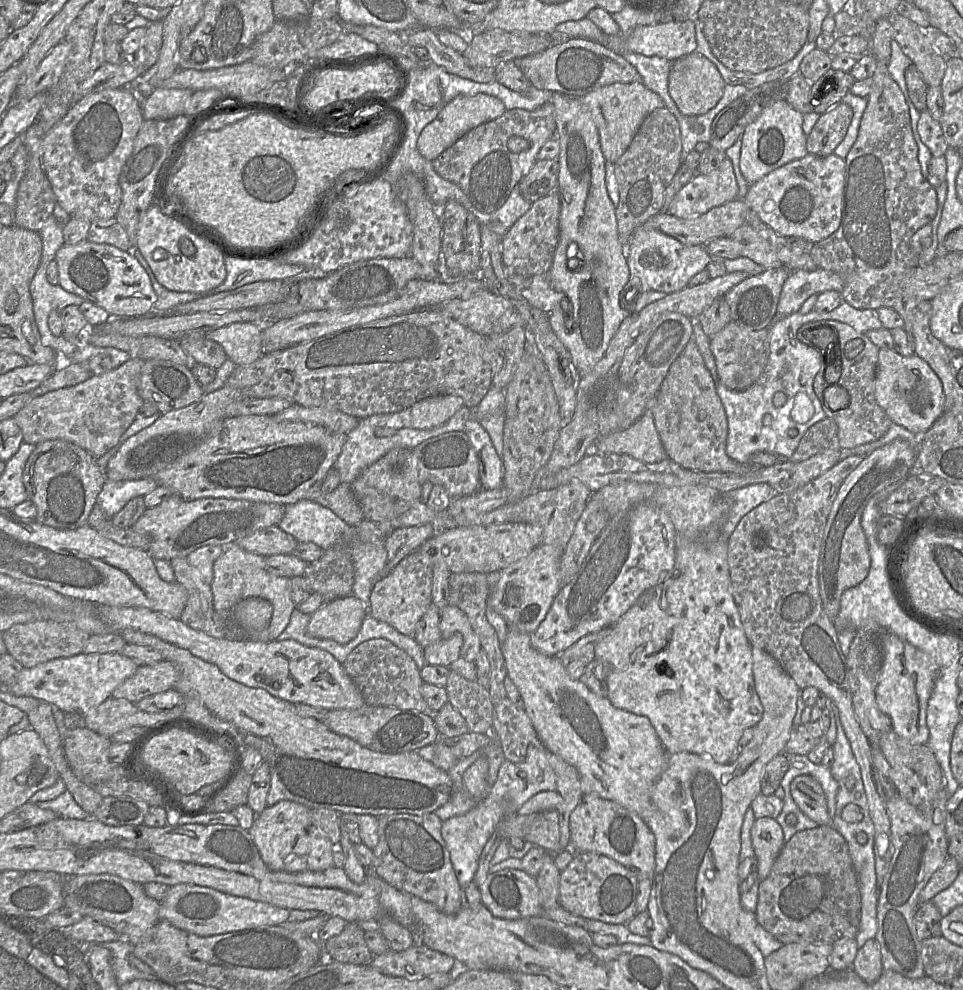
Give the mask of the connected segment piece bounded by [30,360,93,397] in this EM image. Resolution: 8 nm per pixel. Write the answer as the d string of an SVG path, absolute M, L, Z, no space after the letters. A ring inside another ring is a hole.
M58 360L51 376L30 393L34 397L60 388L74 386L87 380L92 375L87 364L67 363L65 360Z

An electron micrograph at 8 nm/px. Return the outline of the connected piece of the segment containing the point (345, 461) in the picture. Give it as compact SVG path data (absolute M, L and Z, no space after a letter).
M464 405L446 423L431 430L416 429L412 426L410 408L396 413L374 414L361 418L356 428L347 435L342 451L333 467L338 471L341 482L350 484L354 482L367 467L393 448L413 449L424 441L446 433L454 431L465 432L465 422L470 415L471 409Z

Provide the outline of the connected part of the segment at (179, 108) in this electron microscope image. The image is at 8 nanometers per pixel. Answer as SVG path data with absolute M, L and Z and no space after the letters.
M155 89L141 102L144 120L165 120L183 115L192 93L189 89Z

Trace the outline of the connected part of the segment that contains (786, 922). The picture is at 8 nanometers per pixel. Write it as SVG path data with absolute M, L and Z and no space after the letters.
M831 825L797 832L785 842L770 874L759 882L755 917L758 925L783 944L828 943L856 937L861 914L861 894L858 876L853 866L845 838Z

